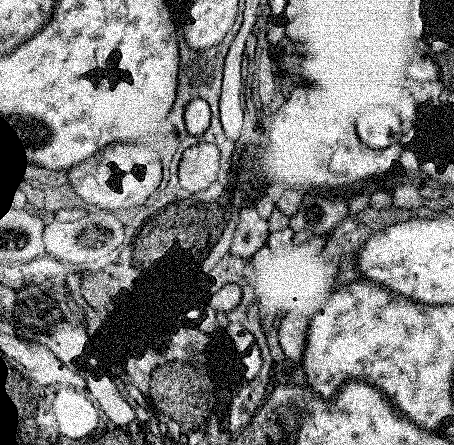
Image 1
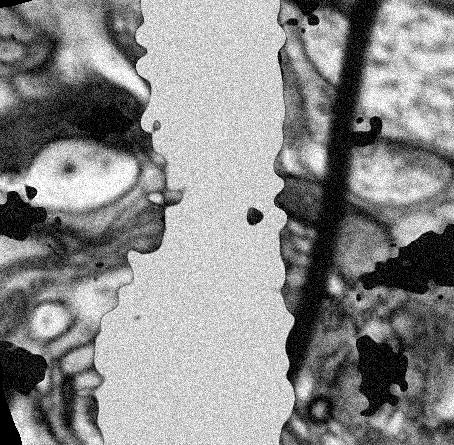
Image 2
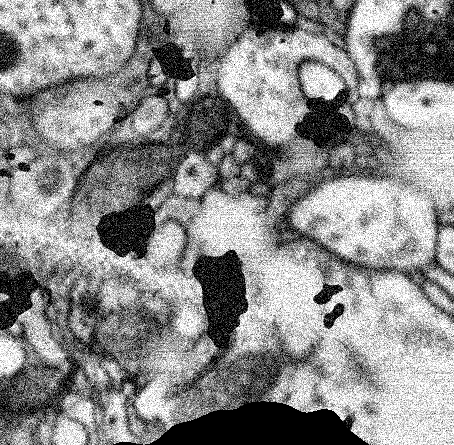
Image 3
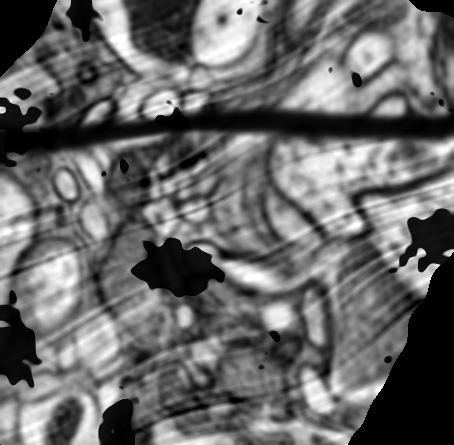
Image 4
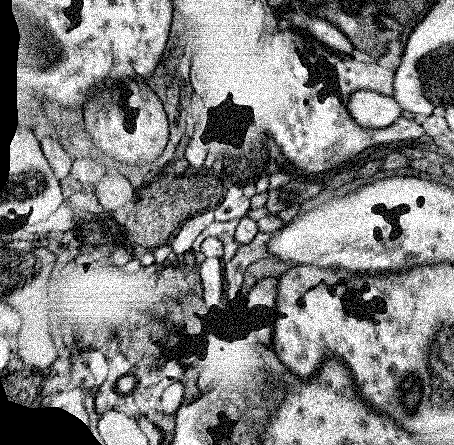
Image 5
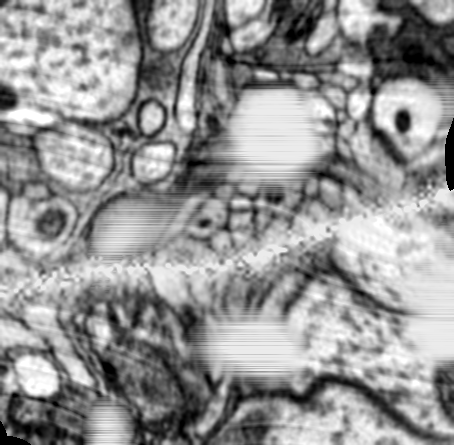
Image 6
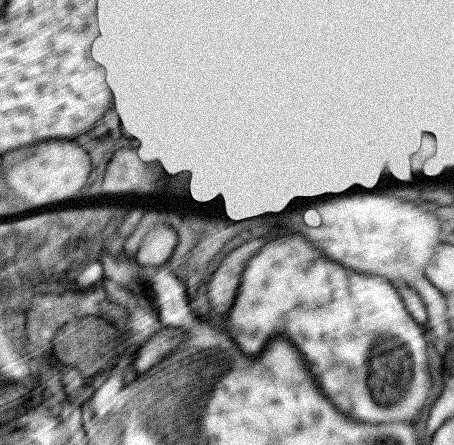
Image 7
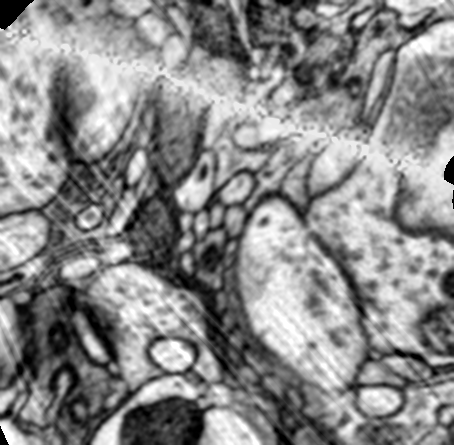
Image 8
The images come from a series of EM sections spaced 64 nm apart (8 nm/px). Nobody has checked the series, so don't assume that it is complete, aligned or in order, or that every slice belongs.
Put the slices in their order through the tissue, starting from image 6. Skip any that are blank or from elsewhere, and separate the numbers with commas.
6, 1, 7, 3, 4, 2, 5, 8

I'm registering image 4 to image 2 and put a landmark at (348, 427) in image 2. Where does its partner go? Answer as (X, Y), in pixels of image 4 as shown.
(283, 388)

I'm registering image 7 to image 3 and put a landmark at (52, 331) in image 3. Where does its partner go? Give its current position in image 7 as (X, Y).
(8, 345)

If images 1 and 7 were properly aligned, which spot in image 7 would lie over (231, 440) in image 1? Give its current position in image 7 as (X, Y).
(138, 380)

